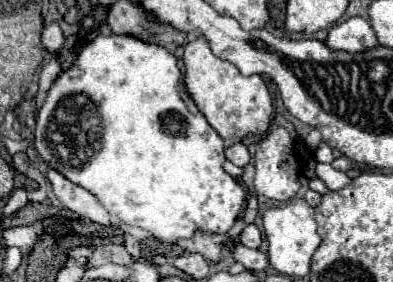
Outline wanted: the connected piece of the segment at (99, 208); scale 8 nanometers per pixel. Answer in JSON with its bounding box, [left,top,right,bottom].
[47,168,111,226]

